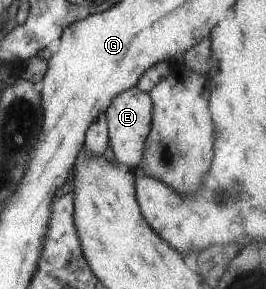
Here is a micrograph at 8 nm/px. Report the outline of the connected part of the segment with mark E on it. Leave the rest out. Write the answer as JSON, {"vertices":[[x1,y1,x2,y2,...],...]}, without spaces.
{"vertices":[[135,85,116,94,105,109,108,144,112,149,113,158,126,169,136,167,141,160,145,139,150,129,151,111,149,93,140,91]]}

